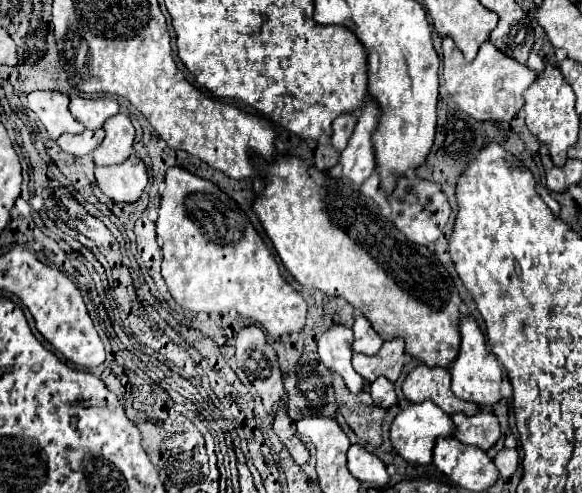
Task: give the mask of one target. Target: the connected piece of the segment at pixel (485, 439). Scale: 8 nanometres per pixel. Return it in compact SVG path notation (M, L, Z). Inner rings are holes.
M488 408L480 410L474 416L452 414L450 418L452 418L454 426L456 426L452 436L456 436L462 444L472 444L472 446L478 446L482 450L488 450L500 438L498 418Z

